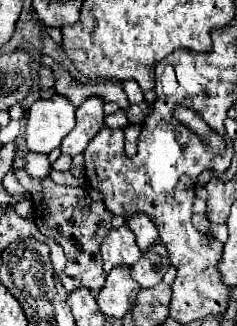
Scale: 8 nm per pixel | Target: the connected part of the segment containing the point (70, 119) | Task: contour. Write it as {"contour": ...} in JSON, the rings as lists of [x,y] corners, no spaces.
{"contour":[[[64,95],[38,99],[26,113],[26,147],[50,153],[74,127],[74,105]]]}

